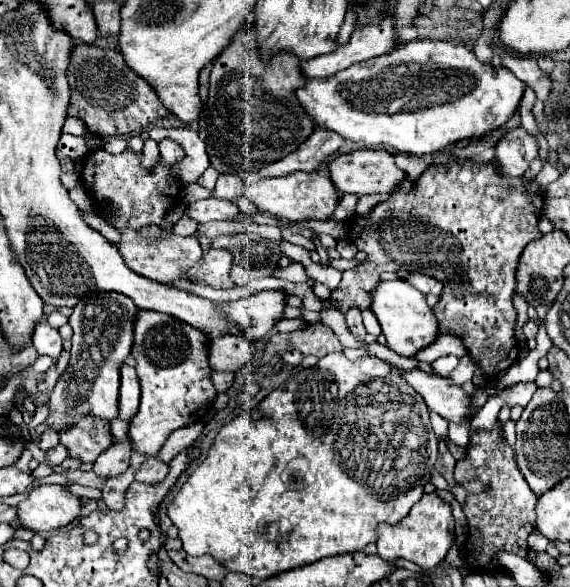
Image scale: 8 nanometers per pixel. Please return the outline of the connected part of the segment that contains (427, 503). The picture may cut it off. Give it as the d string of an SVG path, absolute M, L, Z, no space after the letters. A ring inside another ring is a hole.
M425 493L417 505L409 511L409 515L395 523L379 523L377 525L377 551L385 561L395 561L395 559L407 559L417 563L421 569L431 571L435 565L439 565L455 537L455 525L453 525L453 515L451 515L451 505L437 497L437 493Z

